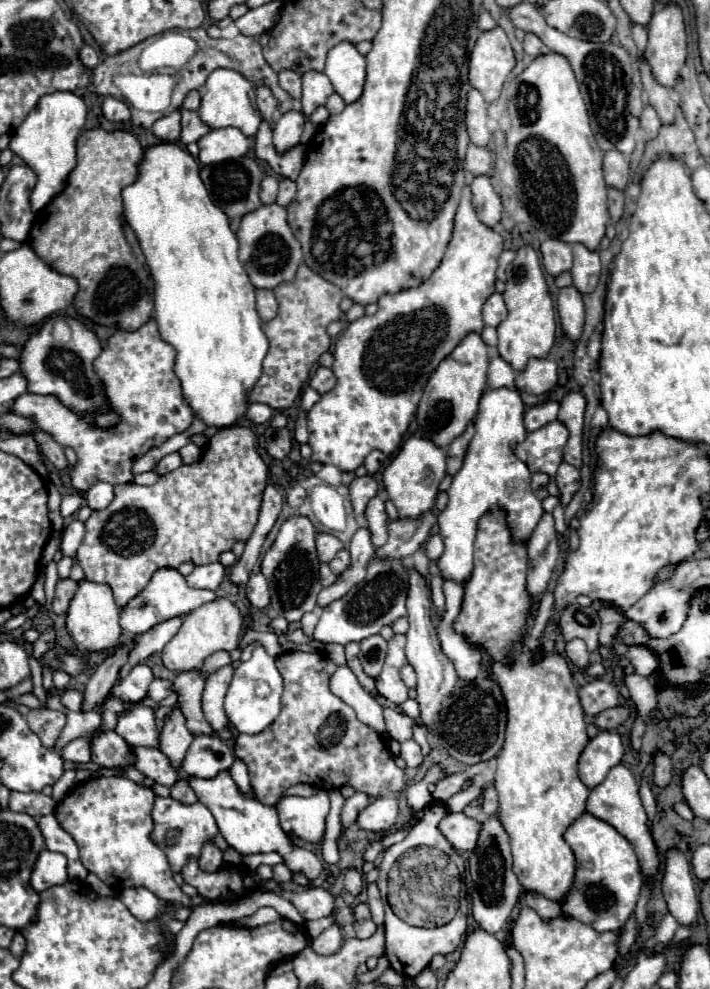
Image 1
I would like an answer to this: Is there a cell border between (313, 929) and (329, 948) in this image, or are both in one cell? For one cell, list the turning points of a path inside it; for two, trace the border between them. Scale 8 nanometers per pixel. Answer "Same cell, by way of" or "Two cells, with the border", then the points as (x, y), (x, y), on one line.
Two cells, with the border (310, 940), (313, 940), (314, 938), (320, 936), (320, 934), (322, 934), (324, 930), (330, 928), (331, 925), (337, 924)

